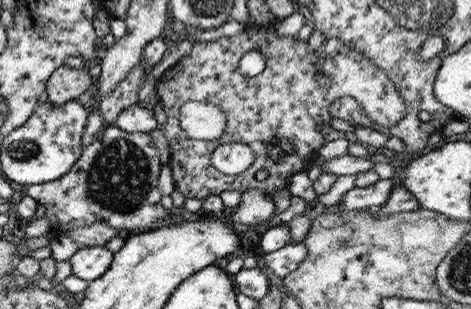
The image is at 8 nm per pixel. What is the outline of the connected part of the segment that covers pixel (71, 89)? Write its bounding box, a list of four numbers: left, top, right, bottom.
[44,64,91,106]

